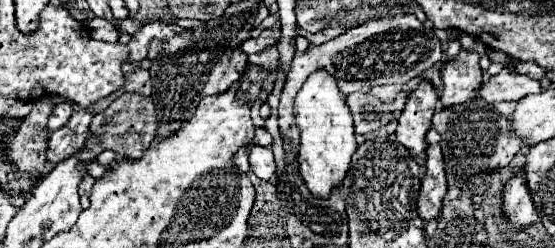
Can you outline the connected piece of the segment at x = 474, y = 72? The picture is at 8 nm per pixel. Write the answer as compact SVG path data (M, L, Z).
M461 50L461 54L443 66L443 90L441 106L451 108L475 100L479 86L483 84L479 68L479 54Z

